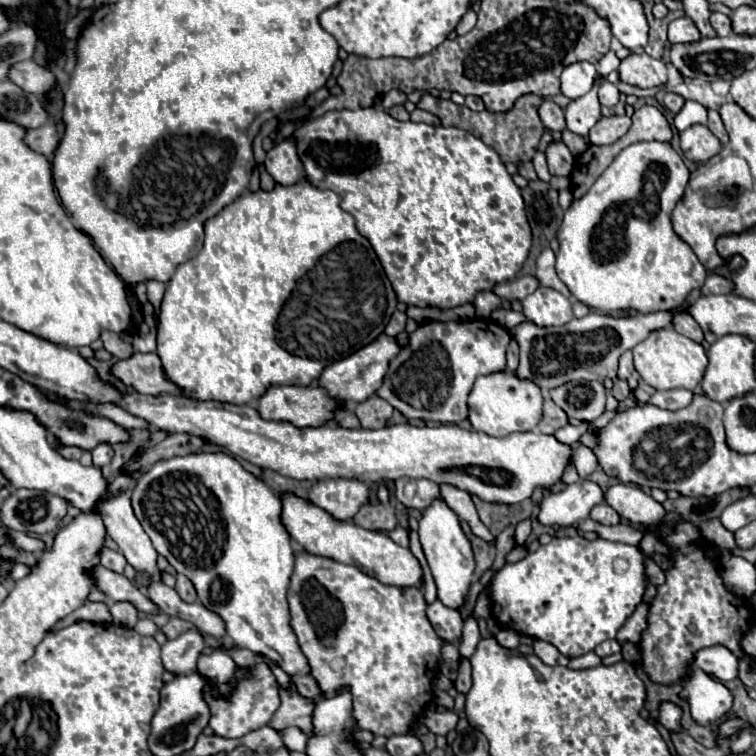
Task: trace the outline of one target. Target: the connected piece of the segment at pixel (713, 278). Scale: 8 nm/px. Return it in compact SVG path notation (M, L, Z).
M710 274L702 286L702 294L732 294L734 282L720 274Z

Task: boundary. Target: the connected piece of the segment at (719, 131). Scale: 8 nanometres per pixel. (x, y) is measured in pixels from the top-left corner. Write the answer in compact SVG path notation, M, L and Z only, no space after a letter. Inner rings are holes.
M708 110L708 128L710 128L710 132L712 132L722 144L728 142L728 132L726 132L726 128L724 128L724 124L722 124L722 118L720 118L720 114L718 114L716 110Z

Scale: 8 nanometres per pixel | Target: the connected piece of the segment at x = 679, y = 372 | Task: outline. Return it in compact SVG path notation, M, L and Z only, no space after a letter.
M660 328L654 330L644 342L640 342L634 350L634 366L642 380L656 388L656 390L672 390L672 388L686 388L694 390L708 366L708 358L704 348L698 342L692 342L690 338L678 334L674 328Z

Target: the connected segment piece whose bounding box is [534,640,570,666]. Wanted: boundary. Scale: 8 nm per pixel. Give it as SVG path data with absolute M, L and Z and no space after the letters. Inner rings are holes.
M534 640L534 654L536 654L544 664L548 664L548 666L556 666L556 664L566 666L568 660L570 660L570 658L562 656L552 644L542 642L542 640Z

